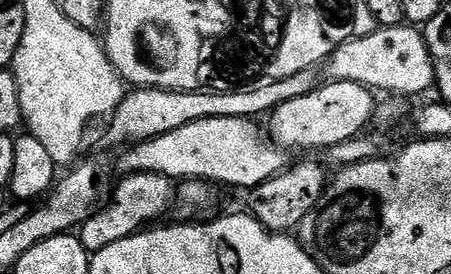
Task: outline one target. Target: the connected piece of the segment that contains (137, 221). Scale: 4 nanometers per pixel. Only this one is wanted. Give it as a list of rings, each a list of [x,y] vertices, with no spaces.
[[[130,173],[123,178],[124,182],[113,188],[110,196],[103,202],[102,207],[97,208],[92,216],[85,219],[84,224],[78,230],[80,241],[87,247],[89,254],[102,251],[110,247],[110,243],[118,243],[127,237],[133,237],[135,233],[141,232],[145,227],[151,226],[155,217],[160,217],[164,212],[173,208],[176,200],[177,186],[172,178],[154,175],[153,173]]]

